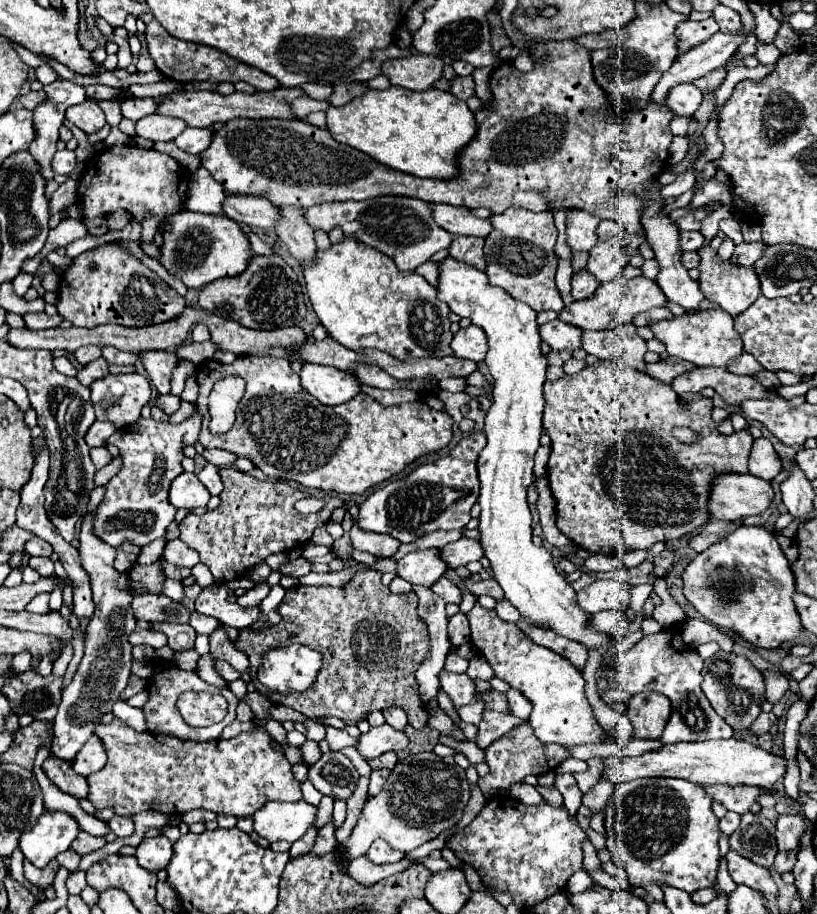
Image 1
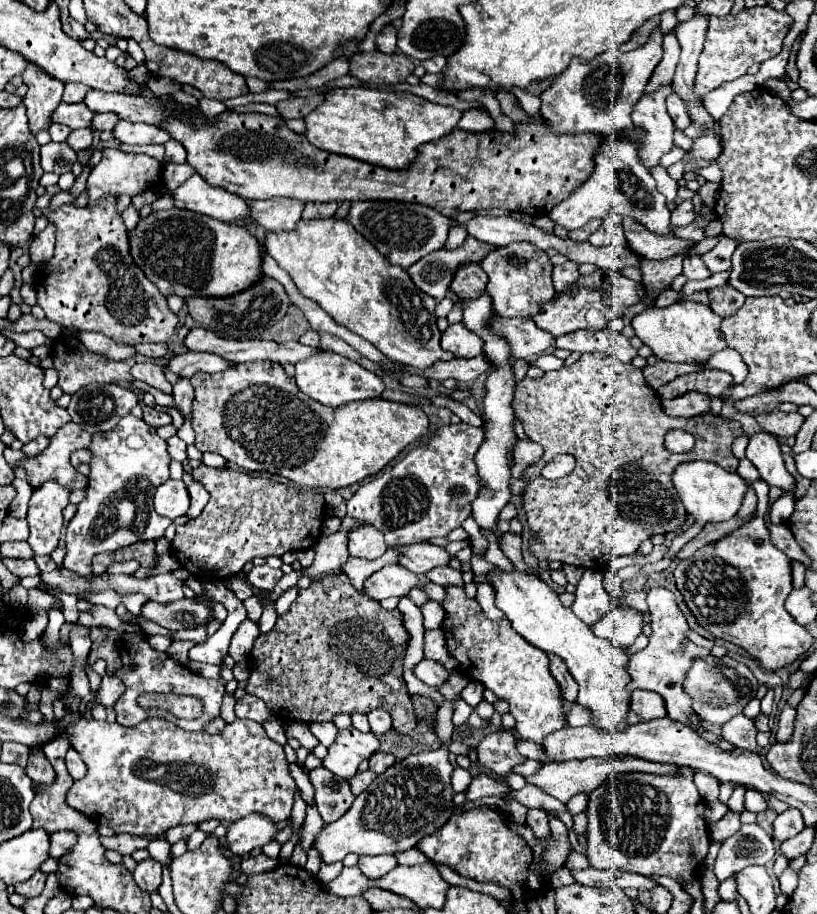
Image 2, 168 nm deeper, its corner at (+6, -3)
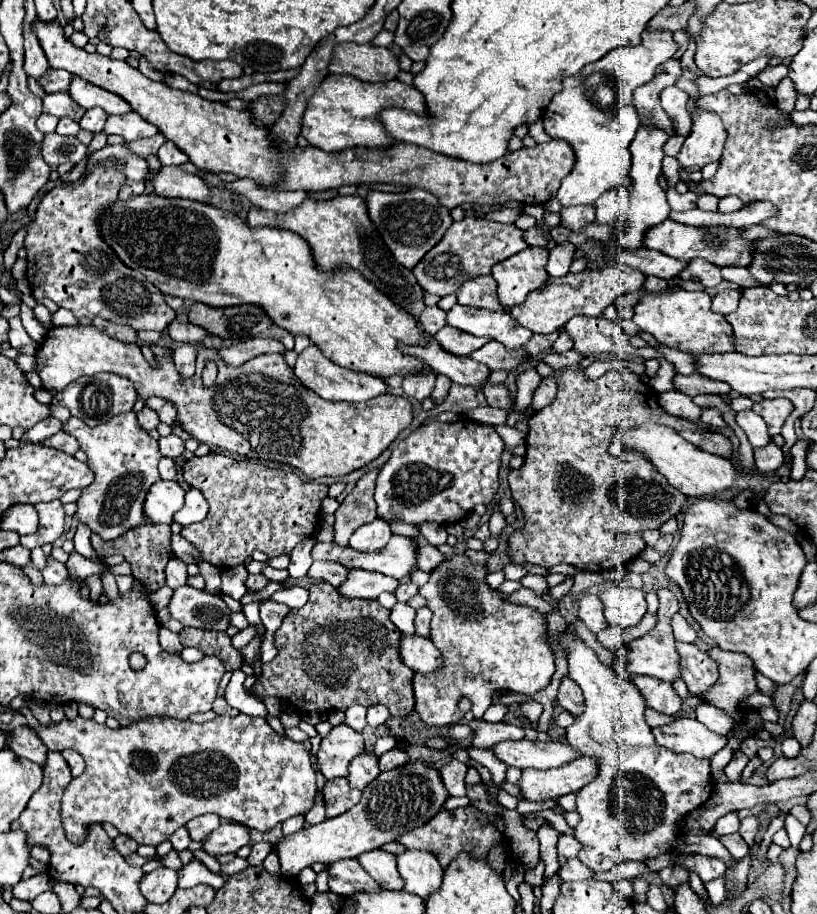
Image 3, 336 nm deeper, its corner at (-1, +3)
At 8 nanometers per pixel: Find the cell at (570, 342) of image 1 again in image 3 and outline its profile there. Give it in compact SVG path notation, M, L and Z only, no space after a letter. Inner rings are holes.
M456 304L448 312L448 324L474 336L496 340L510 350L524 348L534 336L534 332L528 332L528 328L516 324L516 320L512 320L512 314L506 310L492 312L488 308L468 308Z

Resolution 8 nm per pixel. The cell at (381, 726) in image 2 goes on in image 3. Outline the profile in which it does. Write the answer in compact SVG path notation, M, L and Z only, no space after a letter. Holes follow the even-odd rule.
M380 704L368 708L368 724L370 724L370 726L382 726L388 718L390 718L388 708L384 708L384 706L380 706Z

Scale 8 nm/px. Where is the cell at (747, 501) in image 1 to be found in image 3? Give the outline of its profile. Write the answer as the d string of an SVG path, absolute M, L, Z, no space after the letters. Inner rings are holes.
M644 424L636 430L624 430L618 432L614 436L614 442L610 444L608 452L610 454L620 454L622 448L634 448L642 454L648 456L648 460L658 468L658 472L662 476L666 476L666 480L678 488L682 494L686 494L688 498L716 498L718 494L722 494L724 490L732 488L738 474L736 468L732 466L730 460L716 456L716 454L708 454L704 450L698 450L696 446L692 446L690 442L686 442L676 430L668 428L668 426L660 426L660 424Z

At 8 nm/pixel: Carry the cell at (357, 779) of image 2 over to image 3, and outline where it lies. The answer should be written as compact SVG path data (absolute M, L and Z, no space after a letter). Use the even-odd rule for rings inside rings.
M364 752L364 754L360 754L360 756L356 756L352 760L348 780L350 780L352 788L364 790L378 774L380 774L380 770L378 770L378 756L374 756L370 752Z

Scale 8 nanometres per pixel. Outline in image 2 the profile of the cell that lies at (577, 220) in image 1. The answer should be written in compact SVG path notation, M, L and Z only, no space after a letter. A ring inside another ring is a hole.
M655 28L649 40L633 52L609 50L587 64L575 60L541 94L539 112L545 122L549 122L553 134L593 132L601 136L601 146L593 156L595 168L591 176L549 212L549 218L555 224L561 224L567 230L575 230L585 226L591 218L603 218L609 210L615 210L622 216L641 222L655 234L671 234L667 200L657 192L653 176L637 162L637 148L625 136L625 132L633 128L633 106L643 96L645 84L649 82L661 58L663 34L659 28Z

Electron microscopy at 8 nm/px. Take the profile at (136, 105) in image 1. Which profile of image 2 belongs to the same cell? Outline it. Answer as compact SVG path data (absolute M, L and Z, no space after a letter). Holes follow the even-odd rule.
M93 114L93 120L91 120L91 130L111 130L115 124L117 124L117 116L115 114Z

